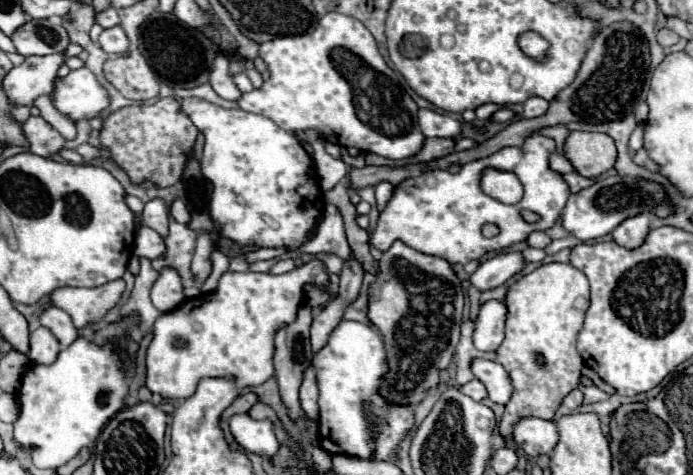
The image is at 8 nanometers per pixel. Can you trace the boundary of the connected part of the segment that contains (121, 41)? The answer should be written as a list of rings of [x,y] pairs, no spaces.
[[[113,26],[113,28],[103,30],[103,34],[99,36],[99,44],[109,54],[123,54],[129,46],[129,40],[121,26]]]

